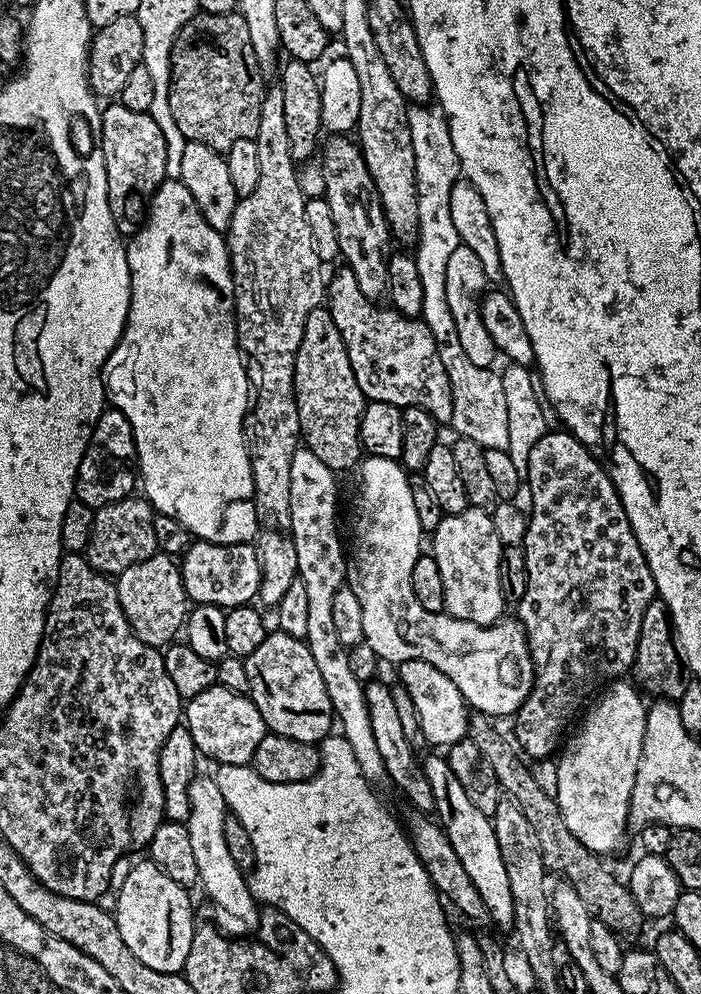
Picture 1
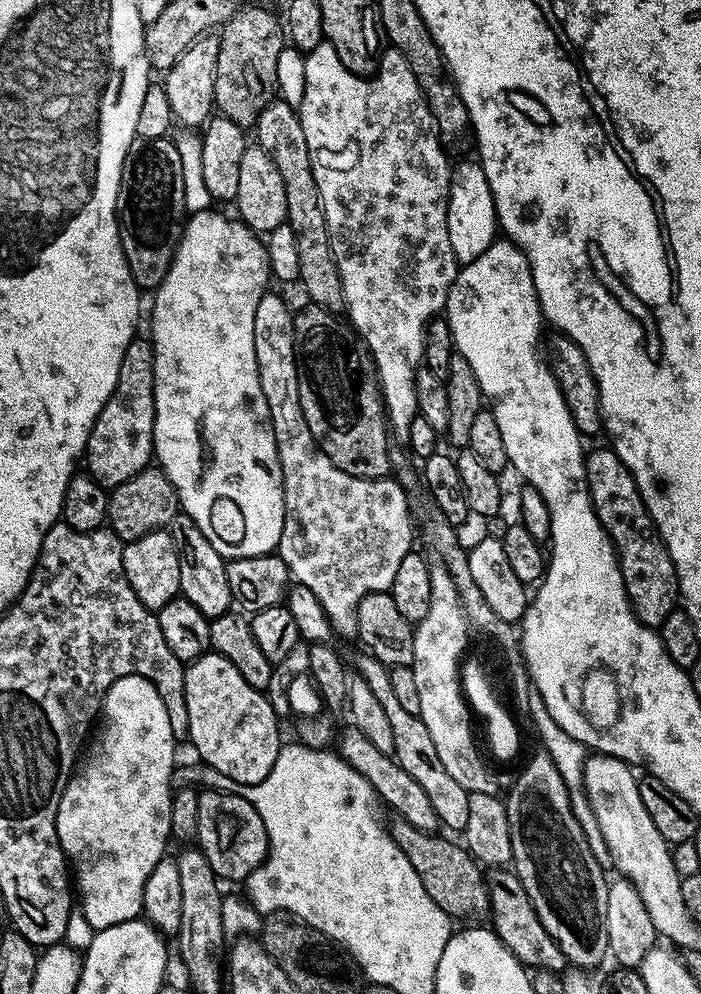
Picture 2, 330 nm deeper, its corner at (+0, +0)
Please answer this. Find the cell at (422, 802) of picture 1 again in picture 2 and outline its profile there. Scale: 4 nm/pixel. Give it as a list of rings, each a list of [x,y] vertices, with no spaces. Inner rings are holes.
[[[504,866],[493,867],[487,873],[486,881],[492,907],[490,927],[496,937],[518,957],[521,964],[529,969],[563,973],[569,967],[566,954],[562,954],[562,950],[558,950],[558,942],[554,942],[554,938],[550,938],[550,934],[546,934],[546,930],[515,871]]]

